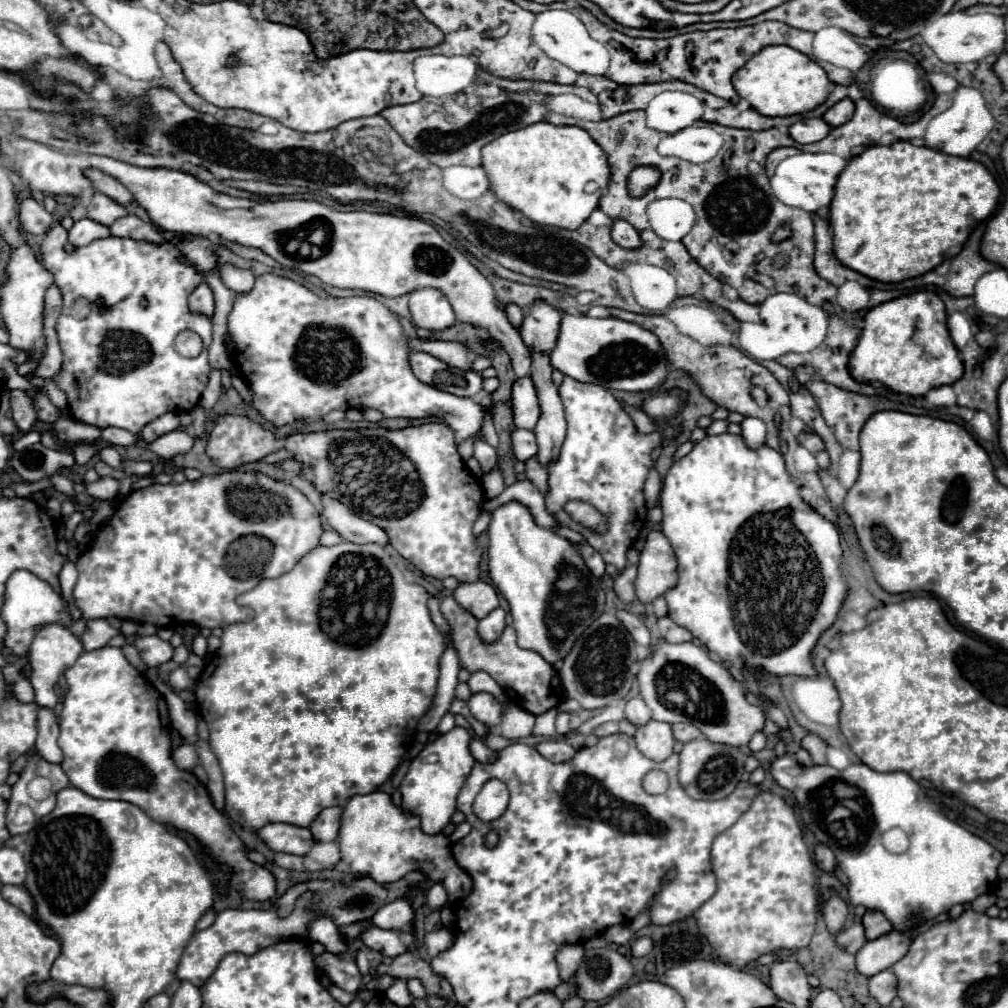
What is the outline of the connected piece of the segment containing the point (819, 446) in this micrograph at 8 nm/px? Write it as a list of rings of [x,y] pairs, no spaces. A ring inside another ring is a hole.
[[[802,432],[802,434],[798,436],[798,442],[800,442],[804,448],[808,448],[812,454],[824,450],[824,442],[822,442],[822,438],[820,438],[818,434],[814,434],[814,432]]]

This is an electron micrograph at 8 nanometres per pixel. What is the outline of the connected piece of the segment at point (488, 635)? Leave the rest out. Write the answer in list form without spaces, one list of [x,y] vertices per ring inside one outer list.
[[[496,608],[496,610],[492,610],[486,618],[482,618],[482,620],[478,622],[478,634],[480,634],[480,638],[482,638],[484,642],[494,642],[494,640],[498,640],[500,634],[502,634],[502,630],[504,630],[504,626],[506,626],[504,618],[506,618],[506,612],[504,612],[502,608]]]

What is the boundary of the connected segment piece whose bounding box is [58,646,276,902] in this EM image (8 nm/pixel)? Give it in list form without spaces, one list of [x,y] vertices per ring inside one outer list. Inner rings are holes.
[[[104,646],[92,652],[84,652],[74,666],[64,672],[68,694],[64,698],[64,708],[60,714],[60,738],[58,746],[62,748],[64,760],[62,770],[70,778],[70,784],[92,798],[108,798],[108,800],[126,800],[142,808],[150,818],[162,824],[170,824],[176,830],[194,834],[206,848],[212,850],[214,858],[230,868],[238,868],[232,878],[230,886],[236,888],[244,900],[264,902],[276,894],[276,878],[272,872],[246,856],[246,846],[230,828],[228,818],[218,812],[212,804],[212,798],[206,786],[192,774],[182,772],[174,766],[170,756],[170,720],[168,708],[162,694],[142,676],[120,652],[120,648]]]

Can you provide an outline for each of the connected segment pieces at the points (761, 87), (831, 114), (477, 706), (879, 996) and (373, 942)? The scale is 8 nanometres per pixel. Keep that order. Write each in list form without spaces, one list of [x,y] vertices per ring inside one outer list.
[[[766,46],[742,68],[734,72],[732,86],[740,98],[748,100],[754,110],[766,116],[792,116],[814,110],[830,94],[830,80],[824,68],[806,54],[790,46]]]
[[[844,98],[840,102],[836,102],[826,114],[824,114],[824,120],[830,124],[830,126],[840,126],[840,124],[846,124],[854,114],[854,102],[850,98]]]
[[[476,692],[468,698],[468,708],[472,712],[472,716],[476,720],[480,720],[482,724],[486,724],[488,728],[496,726],[502,722],[502,714],[500,714],[500,704],[496,702],[496,698],[488,692]]]
[[[882,970],[870,976],[870,994],[876,998],[880,1006],[888,1006],[896,998],[896,974],[892,970]]]
[[[374,926],[366,932],[362,932],[360,938],[366,942],[368,948],[382,952],[384,956],[390,956],[390,958],[396,958],[396,956],[408,952],[404,942],[400,940],[400,934],[394,932],[394,930],[382,930],[382,928]]]

